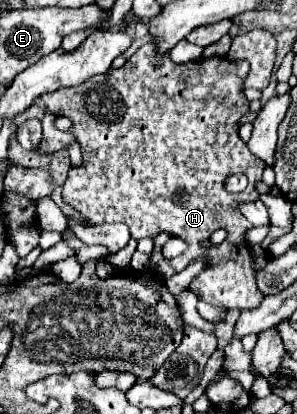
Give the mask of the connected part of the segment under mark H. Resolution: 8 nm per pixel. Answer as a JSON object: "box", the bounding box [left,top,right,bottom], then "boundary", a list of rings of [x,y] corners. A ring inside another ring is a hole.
{"box":[41,41,265,309],"boundary":[[[149,41],[147,45],[139,47],[121,69],[109,69],[107,73],[95,75],[91,81],[79,87],[59,89],[41,97],[53,115],[69,117],[75,123],[71,133],[77,137],[85,159],[83,167],[71,167],[63,185],[63,199],[73,205],[91,225],[121,221],[129,227],[135,239],[157,237],[163,231],[185,239],[189,247],[179,255],[179,259],[175,259],[175,271],[185,269],[195,257],[207,255],[211,259],[211,267],[195,277],[189,285],[199,299],[211,305],[225,305],[229,309],[259,307],[263,293],[257,289],[253,261],[243,239],[245,231],[251,229],[251,223],[239,213],[241,203],[259,199],[255,183],[261,181],[261,173],[265,169],[265,163],[247,149],[247,143],[243,143],[237,133],[239,119],[249,113],[249,101],[243,93],[249,63],[229,61],[225,55],[175,63],[171,61],[169,53],[157,57],[159,53],[155,45],[155,41]],[[235,173],[243,173],[249,179],[247,189],[237,195],[227,193],[225,189],[227,177]],[[217,229],[227,231],[225,243],[205,251],[199,243],[209,239]]]}

